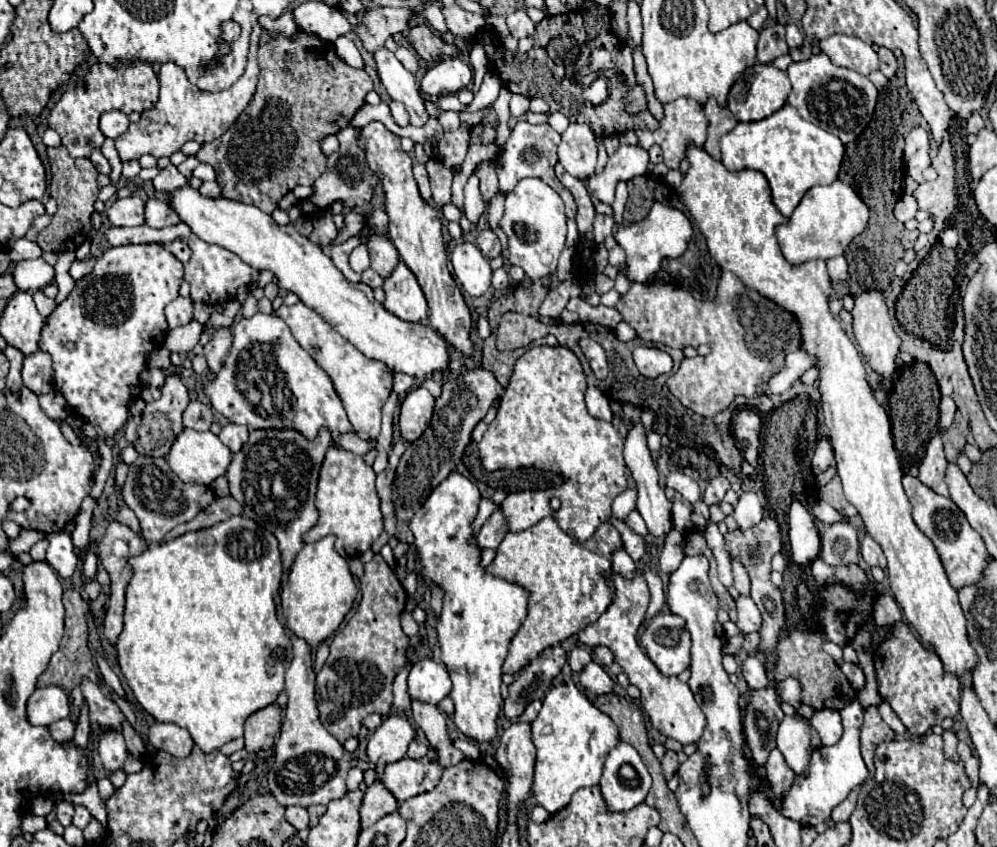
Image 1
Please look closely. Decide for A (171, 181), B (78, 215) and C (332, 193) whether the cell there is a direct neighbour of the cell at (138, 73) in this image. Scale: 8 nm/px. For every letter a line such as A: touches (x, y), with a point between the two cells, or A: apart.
A: apart
B: touches (70, 155)
C: apart

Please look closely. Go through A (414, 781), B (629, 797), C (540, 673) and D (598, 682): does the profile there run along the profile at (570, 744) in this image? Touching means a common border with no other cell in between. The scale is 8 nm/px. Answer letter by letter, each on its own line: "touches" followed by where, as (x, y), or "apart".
A: apart
B: touches (604, 761)
C: touches (547, 692)
D: touches (582, 689)

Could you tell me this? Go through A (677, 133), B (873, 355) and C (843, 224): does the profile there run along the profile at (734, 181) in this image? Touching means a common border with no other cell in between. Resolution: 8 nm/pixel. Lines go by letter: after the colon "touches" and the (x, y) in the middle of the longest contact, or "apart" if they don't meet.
A: touches (694, 146)
B: touches (858, 349)
C: touches (782, 251)

